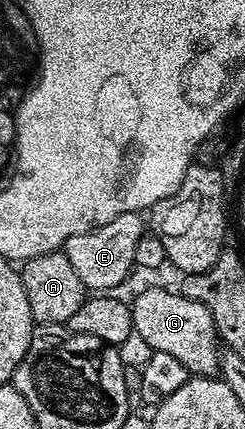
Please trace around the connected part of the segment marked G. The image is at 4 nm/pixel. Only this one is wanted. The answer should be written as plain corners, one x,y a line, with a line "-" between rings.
147,289
130,302
134,333
149,343
152,351
173,355
191,375
213,377
220,372
221,342
215,330
213,315
201,303
184,297
182,292

